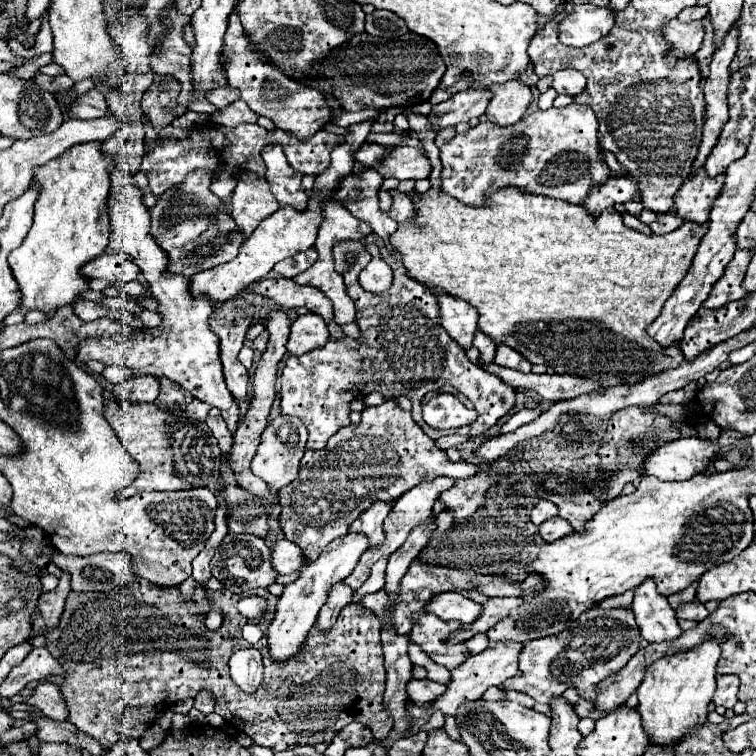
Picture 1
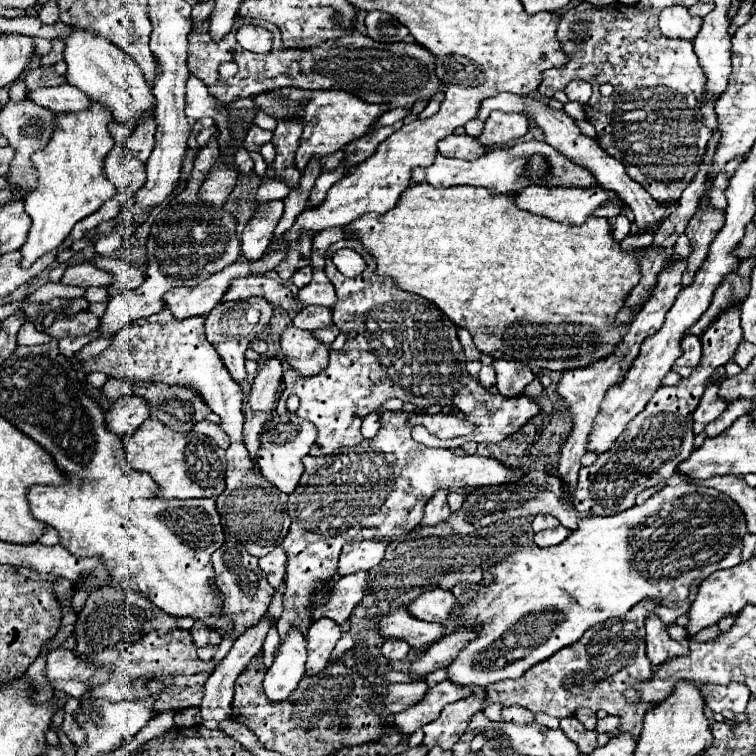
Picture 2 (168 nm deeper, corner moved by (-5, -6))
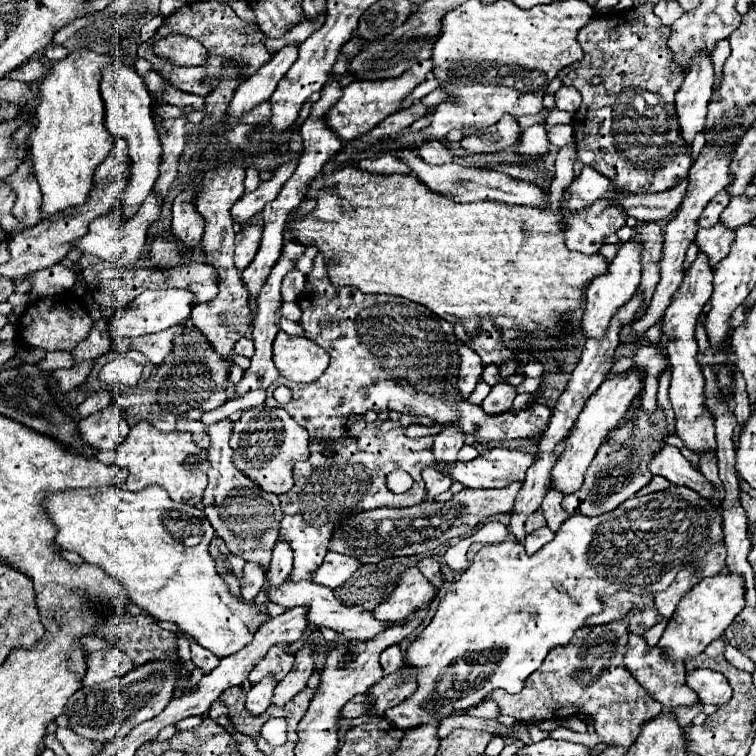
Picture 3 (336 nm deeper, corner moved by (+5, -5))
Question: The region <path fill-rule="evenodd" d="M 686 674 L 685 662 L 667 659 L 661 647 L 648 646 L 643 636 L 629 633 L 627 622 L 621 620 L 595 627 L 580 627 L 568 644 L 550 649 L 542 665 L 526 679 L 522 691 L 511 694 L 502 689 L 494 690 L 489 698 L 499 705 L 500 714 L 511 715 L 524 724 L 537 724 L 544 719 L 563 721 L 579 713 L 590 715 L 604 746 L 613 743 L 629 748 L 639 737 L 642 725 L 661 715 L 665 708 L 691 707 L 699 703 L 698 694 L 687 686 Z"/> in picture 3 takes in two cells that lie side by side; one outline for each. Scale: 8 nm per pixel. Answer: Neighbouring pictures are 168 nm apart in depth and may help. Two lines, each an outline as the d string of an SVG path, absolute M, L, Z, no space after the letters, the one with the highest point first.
M625 620L595 627L582 626L577 629L568 644L550 649L542 665L526 679L522 691L511 694L502 689L494 690L489 698L499 705L500 714L511 715L518 722L524 724L537 724L544 719L563 721L569 719L570 716L578 716L579 713L590 715L594 720L595 732L604 746L613 743L616 746L629 748L639 737L642 725L661 715L665 708L650 696L646 688L642 687L631 675L629 668L624 666L628 635L629 631Z
M629 633L624 666L629 668L631 675L646 688L650 696L668 710L682 705L691 707L699 703L698 694L687 686L685 662L667 659L663 656L661 647L648 646L643 636Z

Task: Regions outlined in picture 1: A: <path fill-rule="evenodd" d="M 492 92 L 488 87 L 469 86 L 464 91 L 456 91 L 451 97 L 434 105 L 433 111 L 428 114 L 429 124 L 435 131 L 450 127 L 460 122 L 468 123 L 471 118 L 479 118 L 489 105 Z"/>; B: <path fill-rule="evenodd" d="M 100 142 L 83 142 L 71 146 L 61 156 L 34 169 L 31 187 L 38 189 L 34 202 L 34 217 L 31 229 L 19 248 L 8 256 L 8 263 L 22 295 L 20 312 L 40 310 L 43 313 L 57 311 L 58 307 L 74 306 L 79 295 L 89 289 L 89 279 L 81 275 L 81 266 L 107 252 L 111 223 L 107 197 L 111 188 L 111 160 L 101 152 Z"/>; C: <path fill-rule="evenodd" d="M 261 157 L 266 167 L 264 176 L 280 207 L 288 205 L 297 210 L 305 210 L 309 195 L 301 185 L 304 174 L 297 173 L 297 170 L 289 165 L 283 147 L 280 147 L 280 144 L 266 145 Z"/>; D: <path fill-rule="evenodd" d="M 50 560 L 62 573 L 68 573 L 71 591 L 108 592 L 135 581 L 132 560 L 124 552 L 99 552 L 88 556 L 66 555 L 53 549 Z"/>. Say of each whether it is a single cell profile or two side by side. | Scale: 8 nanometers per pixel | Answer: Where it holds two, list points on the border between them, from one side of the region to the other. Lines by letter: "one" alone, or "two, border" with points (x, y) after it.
A: one
B: one
C: one
D: one

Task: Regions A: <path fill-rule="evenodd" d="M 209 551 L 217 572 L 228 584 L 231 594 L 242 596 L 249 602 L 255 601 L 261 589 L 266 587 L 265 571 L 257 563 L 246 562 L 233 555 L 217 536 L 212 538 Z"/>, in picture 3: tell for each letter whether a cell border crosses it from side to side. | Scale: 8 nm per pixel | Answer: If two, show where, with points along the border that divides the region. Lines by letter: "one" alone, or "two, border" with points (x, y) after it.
A: two, border (246, 562), (241, 570), (239, 580), (240, 595)

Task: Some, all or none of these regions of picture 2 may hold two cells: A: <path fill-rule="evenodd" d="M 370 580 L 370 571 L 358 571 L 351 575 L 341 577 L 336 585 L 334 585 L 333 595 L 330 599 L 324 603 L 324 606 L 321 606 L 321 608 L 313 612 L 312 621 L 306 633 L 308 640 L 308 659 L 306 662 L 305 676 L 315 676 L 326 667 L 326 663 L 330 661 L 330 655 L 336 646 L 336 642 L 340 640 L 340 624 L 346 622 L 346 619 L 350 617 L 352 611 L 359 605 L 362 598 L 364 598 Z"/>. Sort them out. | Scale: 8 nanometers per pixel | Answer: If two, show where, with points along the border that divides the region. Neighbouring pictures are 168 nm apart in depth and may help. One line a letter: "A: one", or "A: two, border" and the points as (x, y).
A: two, border (312, 620), (319, 617), (330, 617), (339, 624)

